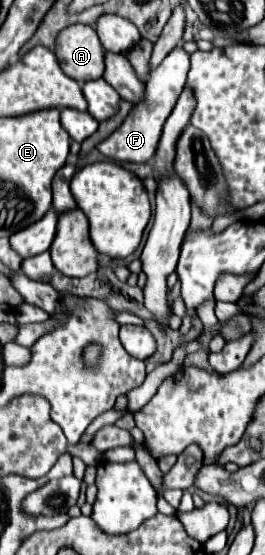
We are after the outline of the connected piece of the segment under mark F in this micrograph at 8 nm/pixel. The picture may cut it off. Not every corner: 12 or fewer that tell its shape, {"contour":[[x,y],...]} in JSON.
{"contour":[[176,46],[146,96],[96,148],[116,162],[154,158],[190,68]]}

